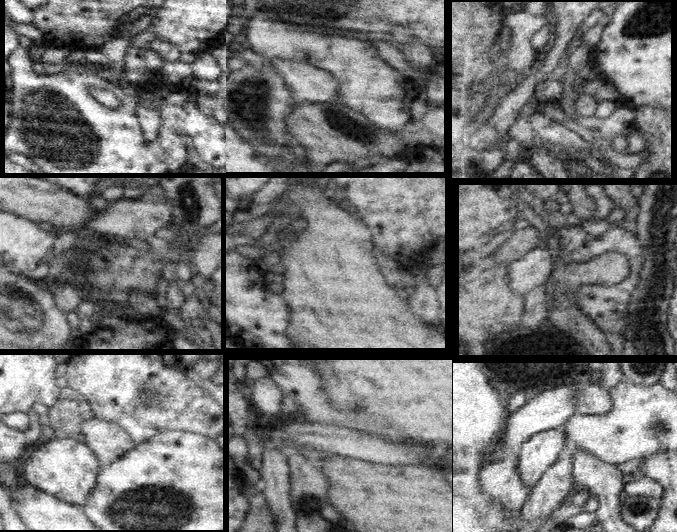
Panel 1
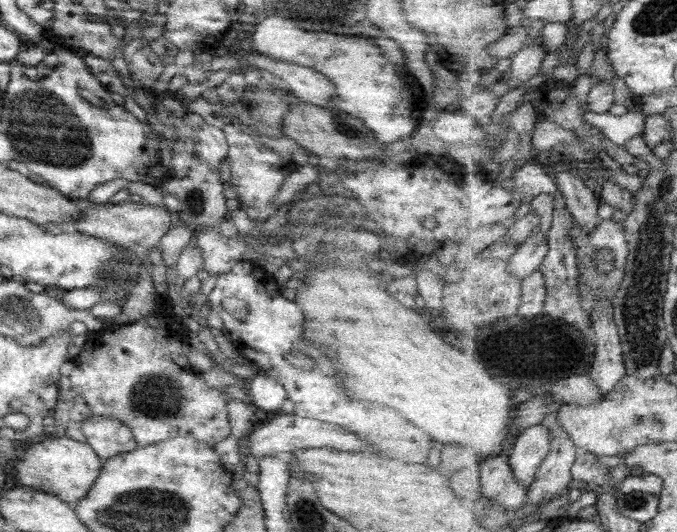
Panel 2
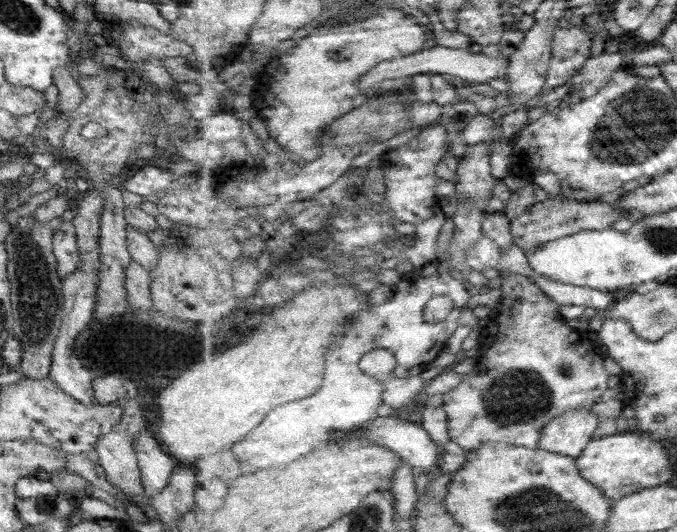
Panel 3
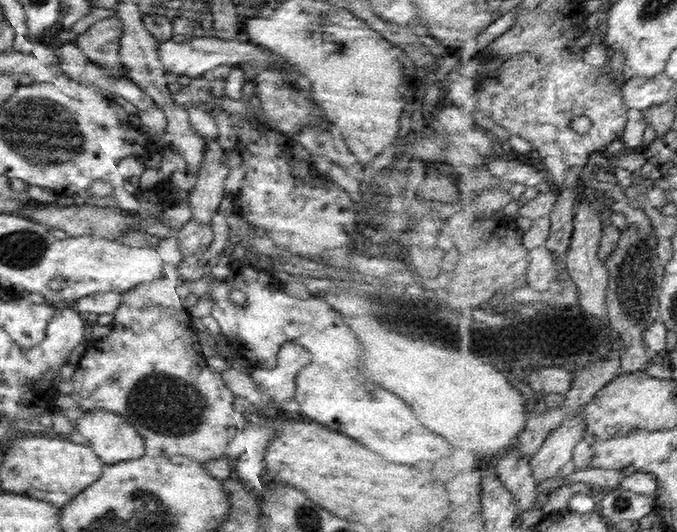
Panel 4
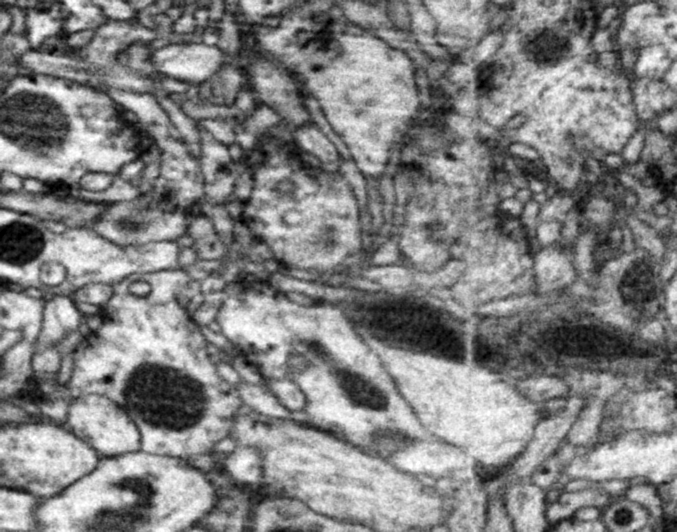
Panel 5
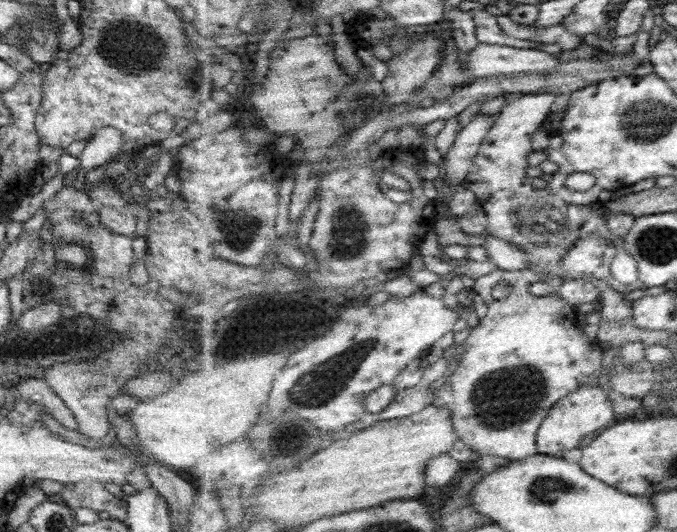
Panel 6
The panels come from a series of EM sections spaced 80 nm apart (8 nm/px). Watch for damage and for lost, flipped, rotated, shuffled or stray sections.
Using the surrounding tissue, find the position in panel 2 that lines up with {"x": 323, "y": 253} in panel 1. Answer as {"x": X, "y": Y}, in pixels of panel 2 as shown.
{"x": 330, "y": 260}

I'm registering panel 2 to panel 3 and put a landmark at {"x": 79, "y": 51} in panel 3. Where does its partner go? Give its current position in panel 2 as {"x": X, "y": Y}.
{"x": 597, "y": 51}

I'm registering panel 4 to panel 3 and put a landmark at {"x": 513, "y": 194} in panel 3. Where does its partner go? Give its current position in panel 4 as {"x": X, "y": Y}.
{"x": 159, "y": 186}

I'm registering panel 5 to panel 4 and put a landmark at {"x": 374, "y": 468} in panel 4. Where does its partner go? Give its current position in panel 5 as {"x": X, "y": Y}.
{"x": 378, "y": 476}

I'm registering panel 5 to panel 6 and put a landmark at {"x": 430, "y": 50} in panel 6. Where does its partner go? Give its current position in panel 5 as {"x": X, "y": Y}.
{"x": 246, "y": 50}

